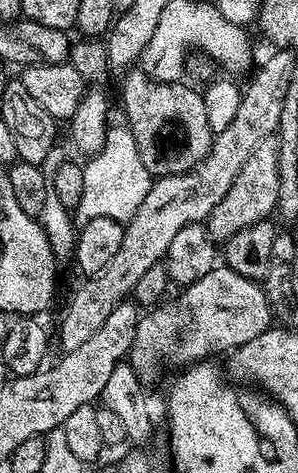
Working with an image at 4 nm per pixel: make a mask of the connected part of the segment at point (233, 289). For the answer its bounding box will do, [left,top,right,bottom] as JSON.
[128,263,272,385]

